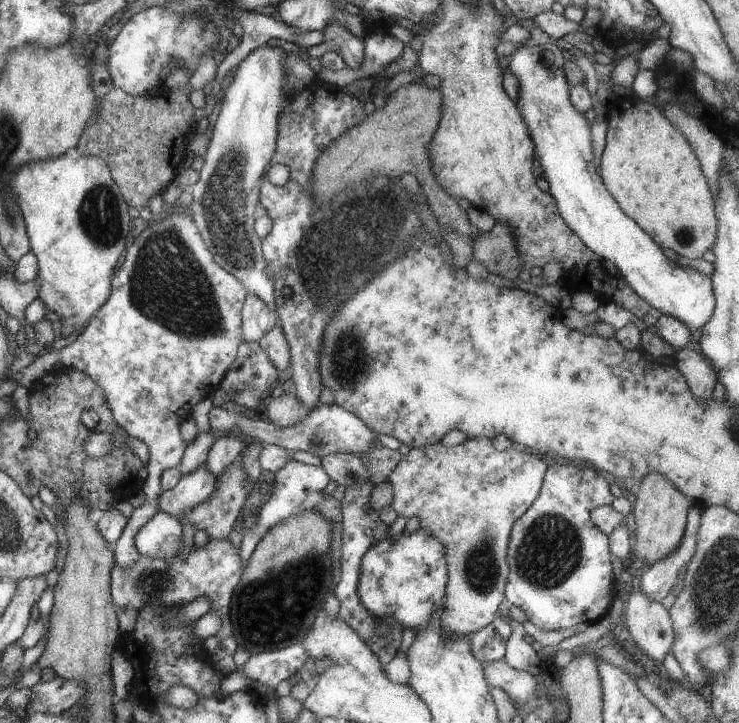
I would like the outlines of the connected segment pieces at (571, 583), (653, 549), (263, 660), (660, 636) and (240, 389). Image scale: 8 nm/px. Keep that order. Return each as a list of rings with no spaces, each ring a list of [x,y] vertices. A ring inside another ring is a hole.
[[[559,461],[548,467],[538,498],[513,524],[507,548],[509,574],[504,586],[505,598],[510,605],[522,608],[536,628],[566,630],[596,622],[609,612],[613,601],[619,596],[620,587],[610,561],[609,535],[602,532],[590,518],[594,508],[611,505],[614,499],[600,471],[577,462]]]
[[[660,472],[646,474],[638,482],[634,496],[632,513],[636,523],[636,546],[634,546],[632,558],[642,558],[650,566],[680,546],[687,523],[688,510],[693,503]]]
[[[296,643],[289,647],[276,649],[275,651],[264,651],[255,654],[248,658],[246,664],[238,668],[239,672],[242,672],[249,681],[254,680],[260,682],[264,686],[270,687],[270,693],[263,699],[265,704],[273,699],[276,700],[276,688],[280,682],[290,678],[292,674],[298,674],[303,668],[306,660],[308,659],[308,652],[306,652],[303,643]]]
[[[639,590],[625,602],[624,620],[640,652],[662,664],[675,639],[669,610]]]
[[[242,341],[238,347],[236,358],[222,377],[219,388],[224,390],[228,396],[232,396],[234,402],[238,402],[250,410],[256,410],[259,407],[265,408],[265,403],[270,399],[272,389],[278,384],[279,375],[278,368],[272,364],[259,341]]]

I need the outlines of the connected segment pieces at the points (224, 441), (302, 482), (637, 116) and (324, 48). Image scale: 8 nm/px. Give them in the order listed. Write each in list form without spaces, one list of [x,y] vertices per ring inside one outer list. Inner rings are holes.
[[[220,434],[210,448],[206,459],[206,470],[215,477],[220,476],[230,464],[243,454],[246,444],[235,435]]]
[[[291,458],[280,470],[278,470],[273,490],[268,495],[267,501],[261,507],[260,516],[256,520],[256,524],[246,530],[243,533],[244,542],[241,544],[240,548],[240,558],[244,562],[244,566],[248,560],[250,560],[250,555],[254,552],[256,544],[260,542],[262,538],[274,525],[278,524],[286,518],[290,518],[292,514],[296,514],[298,510],[302,508],[302,502],[307,498],[308,494],[312,492],[323,492],[325,486],[330,482],[330,477],[326,474],[326,470],[322,468],[322,465],[307,465],[296,461]]]
[[[617,96],[607,106],[605,120],[608,122],[606,145],[598,168],[610,194],[656,244],[662,248],[672,248],[686,258],[702,258],[704,252],[716,244],[718,222],[712,190],[687,138],[662,114],[659,107],[646,104],[638,98],[634,102],[630,98],[621,99]]]
[[[334,20],[324,30],[324,42],[308,47],[309,56],[314,58],[320,58],[325,52],[331,51],[342,56],[346,67],[358,70],[364,62],[365,42],[346,30],[339,20]]]

